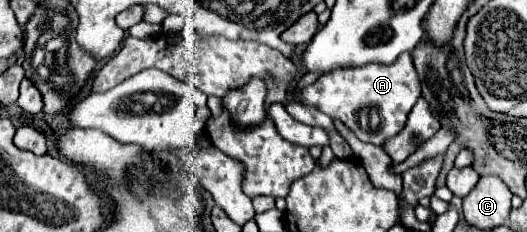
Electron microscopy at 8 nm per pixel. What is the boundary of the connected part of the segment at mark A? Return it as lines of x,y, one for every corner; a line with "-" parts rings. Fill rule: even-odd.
403,53
393,65
373,63
373,65
335,69
333,73
325,73
313,85
309,85
301,91
301,103
315,105
325,115
329,115
333,119
341,119
357,135
357,139
361,139
365,143
373,143
373,145
383,145
389,137
397,135
403,129
407,115
413,109
413,105
417,103
419,95
421,95
421,81
419,81
415,65
411,61
411,53

